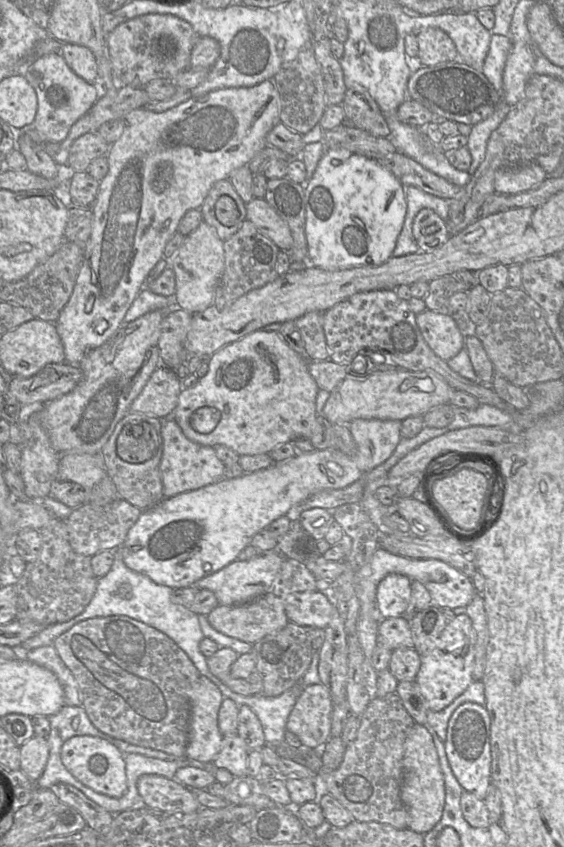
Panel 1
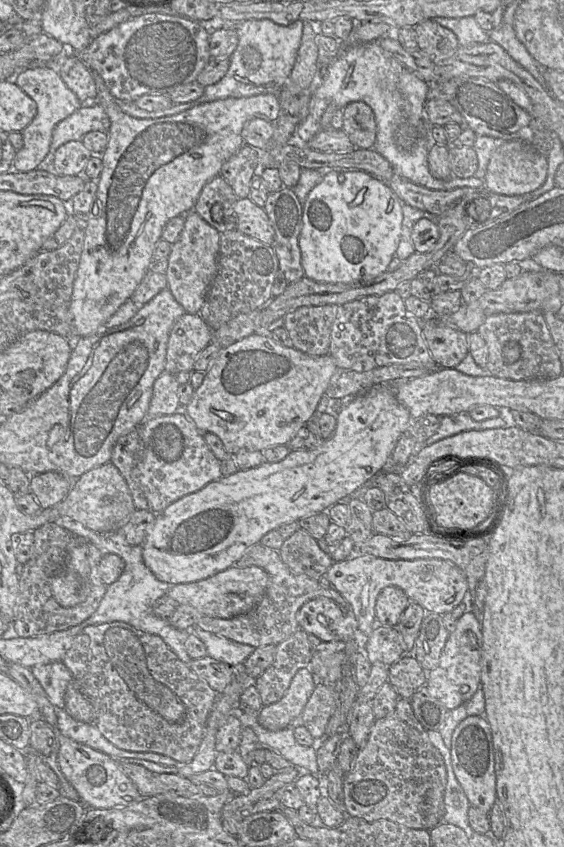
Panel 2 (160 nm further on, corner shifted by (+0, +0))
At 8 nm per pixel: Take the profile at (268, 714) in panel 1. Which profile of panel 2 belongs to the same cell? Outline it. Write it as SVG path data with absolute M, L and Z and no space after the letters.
M238 707L233 709L233 715L240 720L243 727L250 727L255 732L261 747L277 752L294 767L304 768L312 775L319 775L316 747L297 743L294 738L295 724L282 730L270 731L258 723L257 714L246 714Z

